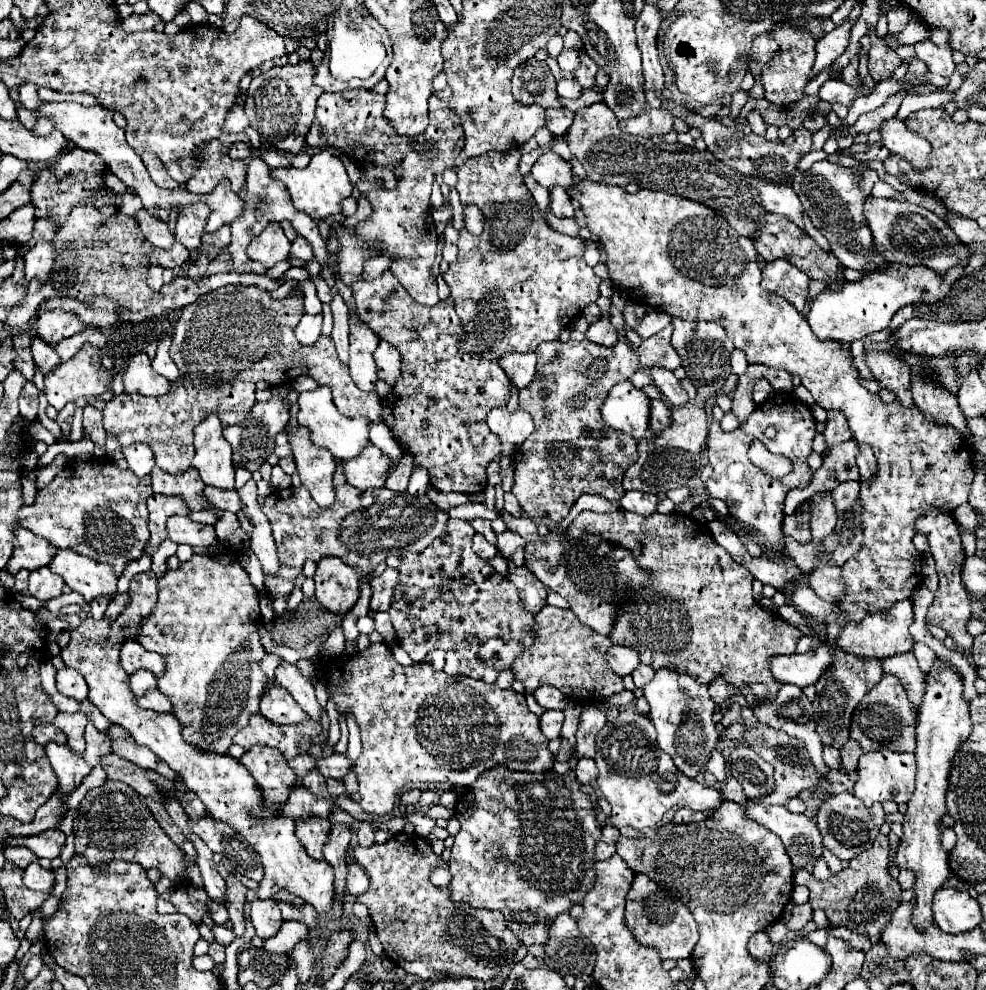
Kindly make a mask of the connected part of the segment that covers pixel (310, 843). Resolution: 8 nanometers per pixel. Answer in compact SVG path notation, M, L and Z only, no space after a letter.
M314 816L310 820L302 820L302 822L296 822L296 838L300 840L300 844L304 846L306 854L314 860L322 860L324 844L328 840L328 834L330 834L330 828L332 824L326 820L326 818L318 818L314 820Z

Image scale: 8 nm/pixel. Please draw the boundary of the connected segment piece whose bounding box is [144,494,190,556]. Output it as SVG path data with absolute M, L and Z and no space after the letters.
M154 494L148 500L148 512L150 512L150 540L144 548L144 552L148 556L152 556L156 552L156 548L162 544L162 540L168 538L166 520L174 514L190 514L190 508L184 504L182 496Z

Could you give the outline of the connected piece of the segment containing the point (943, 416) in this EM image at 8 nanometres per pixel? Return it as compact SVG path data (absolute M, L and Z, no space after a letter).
M912 372L912 396L920 412L930 422L938 426L952 426L964 438L970 434L966 416L962 416L962 410L958 408L958 398L944 392L944 388L938 388L938 384L922 384L922 380L918 380L918 372Z

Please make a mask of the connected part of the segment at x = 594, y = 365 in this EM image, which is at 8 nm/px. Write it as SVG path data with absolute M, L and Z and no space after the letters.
M590 340L582 342L542 342L536 348L536 378L520 390L520 408L526 410L534 418L534 436L526 440L520 452L514 456L514 486L512 494L518 498L522 512L528 518L544 518L548 516L554 522L566 518L574 502L582 494L598 494L608 500L620 500L624 496L622 478L626 468L634 464L638 458L636 440L630 436L620 436L618 440L604 440L606 432L610 430L602 420L600 408L610 392L610 388L618 382L628 380L636 370L642 368L638 354L626 342L618 342L614 348L598 346Z

